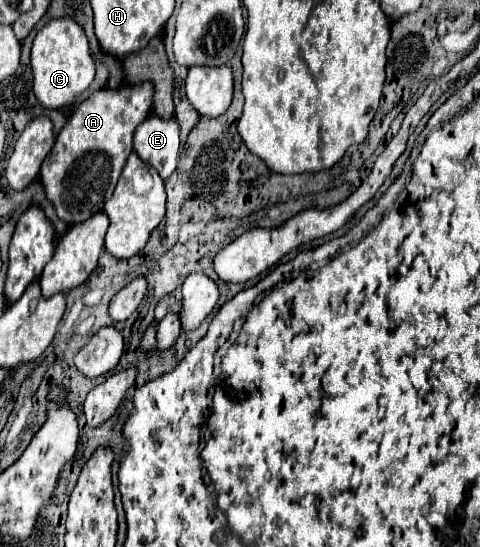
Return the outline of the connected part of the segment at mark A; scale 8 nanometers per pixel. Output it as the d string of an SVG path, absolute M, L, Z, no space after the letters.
M149 81L133 87L125 85L125 89L103 87L75 107L57 135L49 157L45 157L41 165L41 183L61 221L75 225L89 219L93 213L103 211L105 201L111 197L121 169L133 151L133 133L137 125L149 117L151 107L153 85Z

